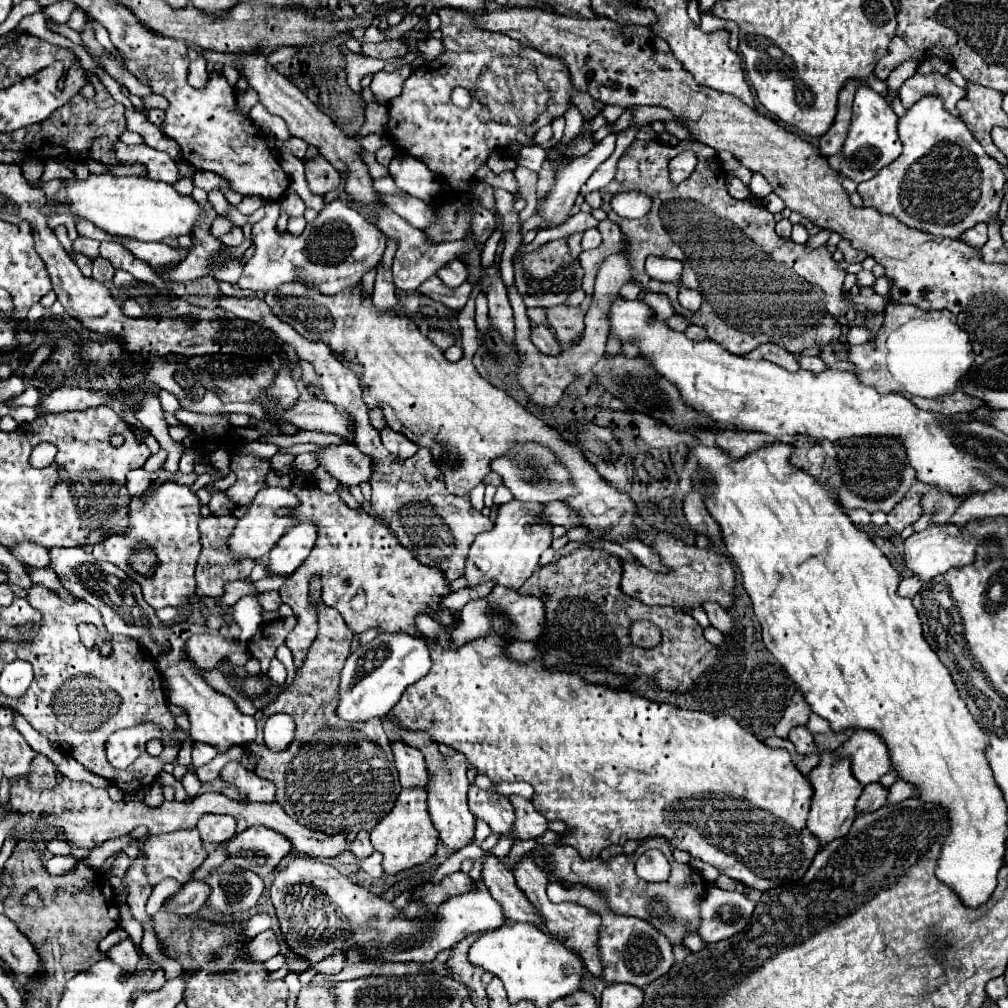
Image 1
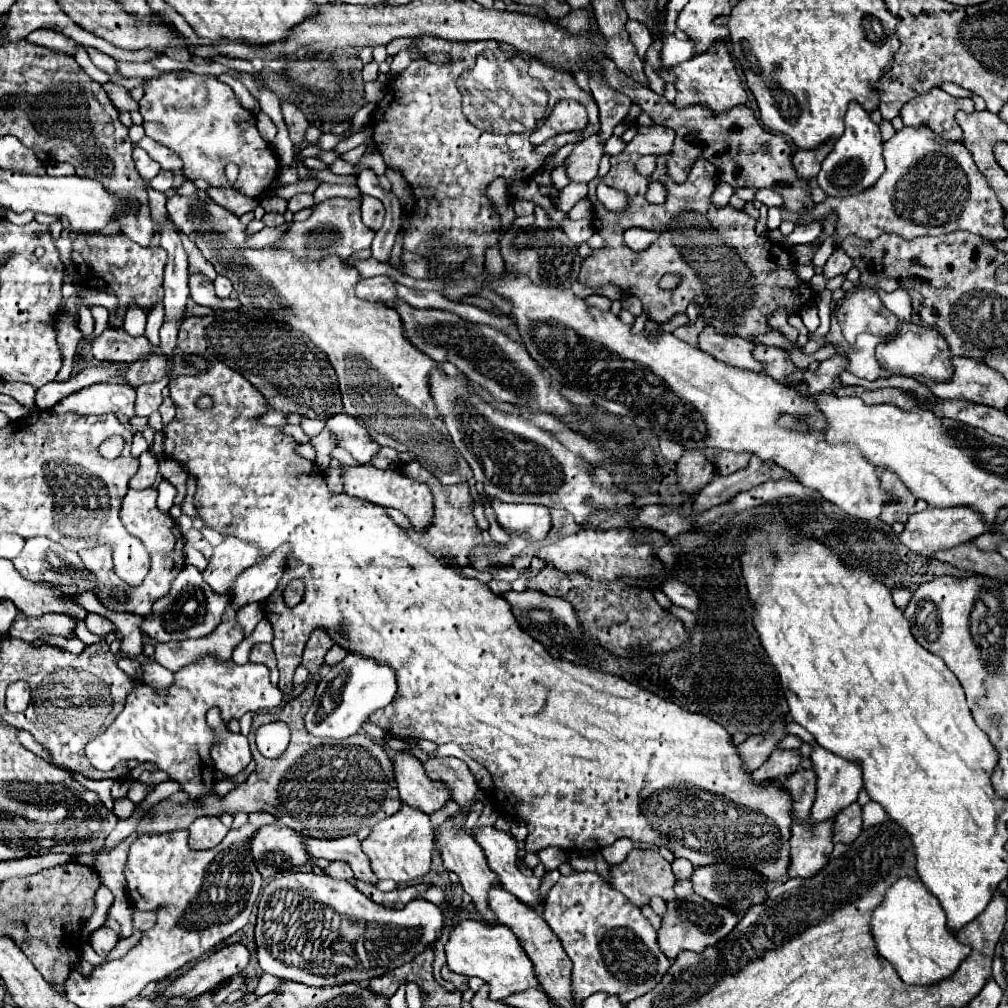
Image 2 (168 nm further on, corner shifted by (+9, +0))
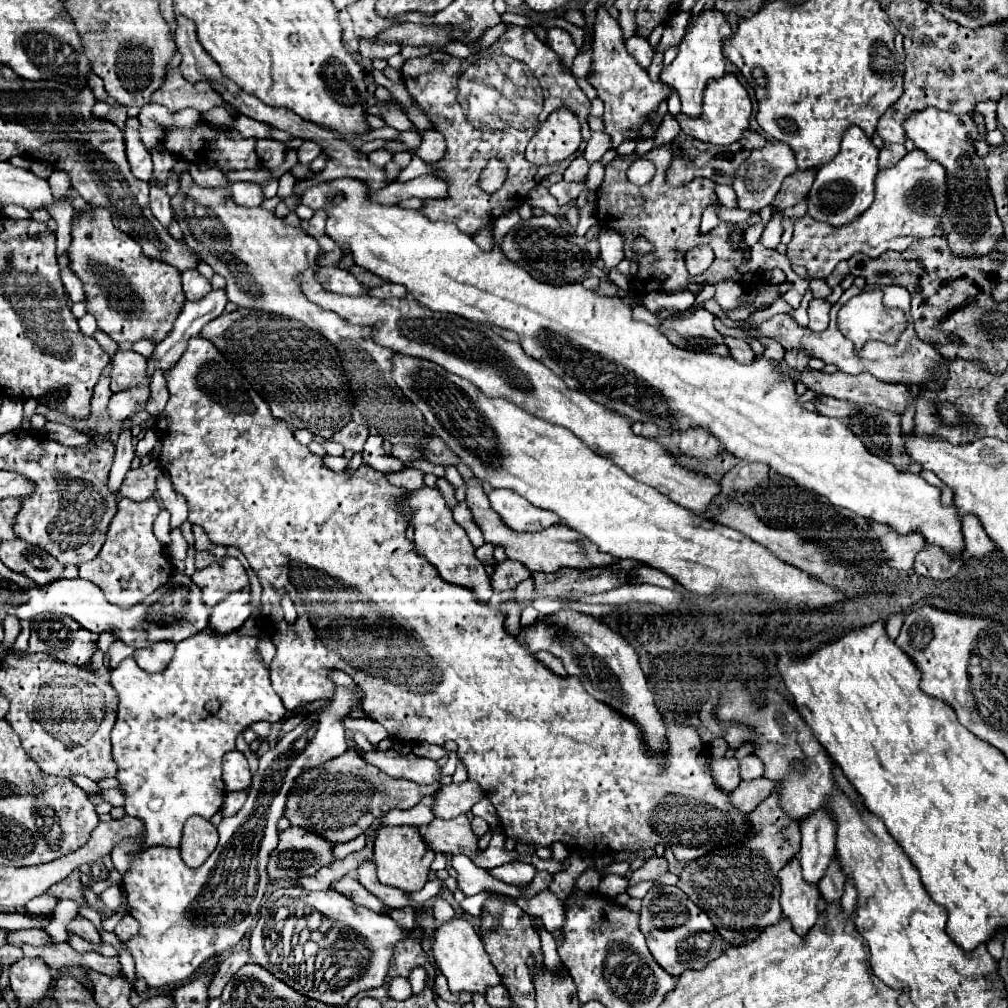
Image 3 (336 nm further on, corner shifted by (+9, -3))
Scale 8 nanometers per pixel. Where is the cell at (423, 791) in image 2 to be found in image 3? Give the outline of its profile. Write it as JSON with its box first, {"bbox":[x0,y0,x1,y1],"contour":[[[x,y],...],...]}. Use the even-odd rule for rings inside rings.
{"bbox":[433,781,483,819],"contour":[[[465,781],[465,783],[449,783],[437,789],[433,797],[433,813],[441,819],[453,819],[461,813],[471,811],[471,807],[483,797],[483,791],[477,783]]]}

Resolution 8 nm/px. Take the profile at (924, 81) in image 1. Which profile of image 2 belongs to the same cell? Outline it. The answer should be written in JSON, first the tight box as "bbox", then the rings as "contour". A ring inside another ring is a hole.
{"bbox":[901,90,973,142],"contour":[[[931,90],[929,94],[917,96],[901,108],[901,120],[905,126],[927,126],[949,142],[961,142],[963,132],[955,122],[955,112],[973,112],[973,100],[953,98],[943,90]]]}

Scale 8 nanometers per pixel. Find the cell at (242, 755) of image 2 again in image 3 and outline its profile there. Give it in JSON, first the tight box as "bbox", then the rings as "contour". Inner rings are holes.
{"bbox":[223,749,251,791],"contour":[[[235,749],[223,757],[223,781],[227,791],[241,791],[251,783],[249,763],[241,751]]]}

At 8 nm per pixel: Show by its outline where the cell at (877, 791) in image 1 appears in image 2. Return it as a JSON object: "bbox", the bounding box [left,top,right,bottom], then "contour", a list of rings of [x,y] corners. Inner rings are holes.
{"bbox":[833,802,861,844],"contour":[[[853,802],[841,814],[837,814],[833,822],[833,842],[843,842],[843,844],[853,844],[857,834],[861,834],[861,806]]]}

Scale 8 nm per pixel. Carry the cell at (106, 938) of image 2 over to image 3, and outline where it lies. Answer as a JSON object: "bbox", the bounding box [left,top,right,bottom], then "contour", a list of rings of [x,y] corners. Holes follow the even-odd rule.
{"bbox":[67,915,103,945],"contour":[[[77,915],[77,917],[71,921],[71,925],[67,927],[67,931],[69,931],[69,933],[77,933],[79,937],[83,937],[83,939],[89,941],[89,943],[95,943],[95,945],[103,943],[101,933],[97,931],[97,927],[95,927],[89,919],[85,919],[85,917],[81,917],[81,915]]]}

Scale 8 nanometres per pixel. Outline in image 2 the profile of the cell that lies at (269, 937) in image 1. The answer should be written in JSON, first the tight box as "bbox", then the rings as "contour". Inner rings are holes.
{"bbox":[159,944,251,1002],"contour":[[[229,944],[221,950],[215,950],[199,960],[191,970],[177,976],[159,998],[167,1002],[169,998],[195,998],[207,990],[215,990],[219,984],[239,974],[249,964],[249,956],[251,952],[243,944]]]}

